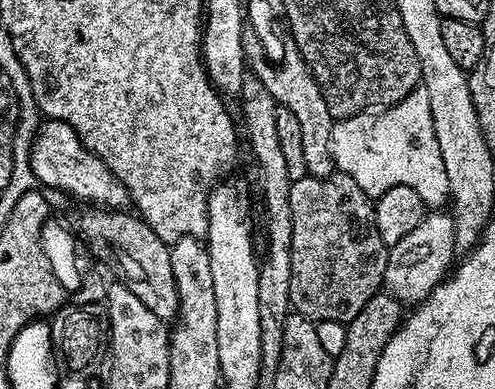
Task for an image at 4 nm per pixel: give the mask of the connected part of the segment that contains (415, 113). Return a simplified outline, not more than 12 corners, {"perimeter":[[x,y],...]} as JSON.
{"perimeter":[[428,89],[332,126],[332,157],[367,196],[410,186],[449,203]]}

